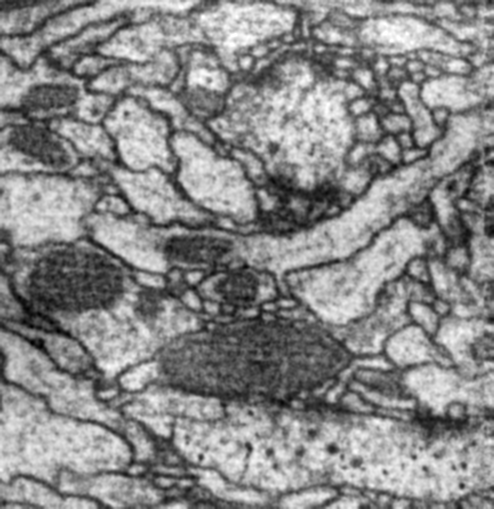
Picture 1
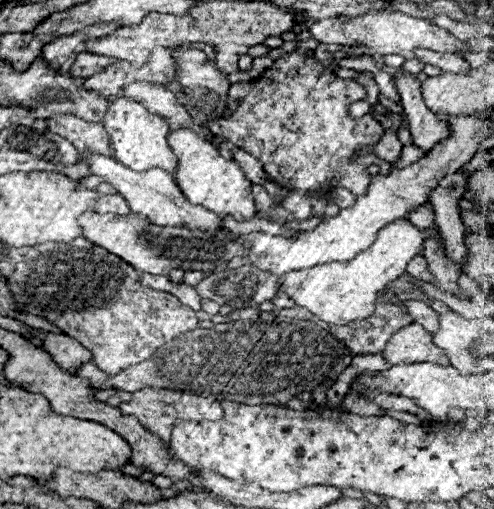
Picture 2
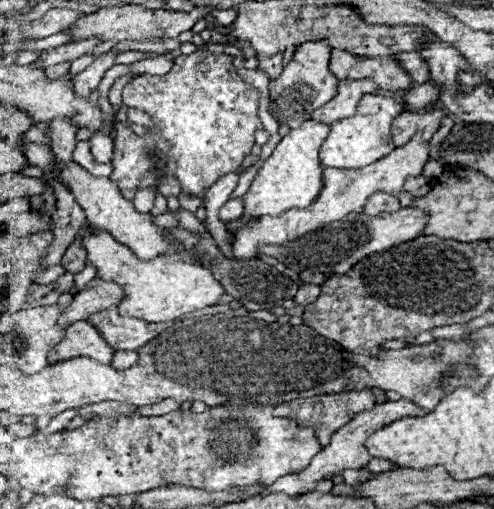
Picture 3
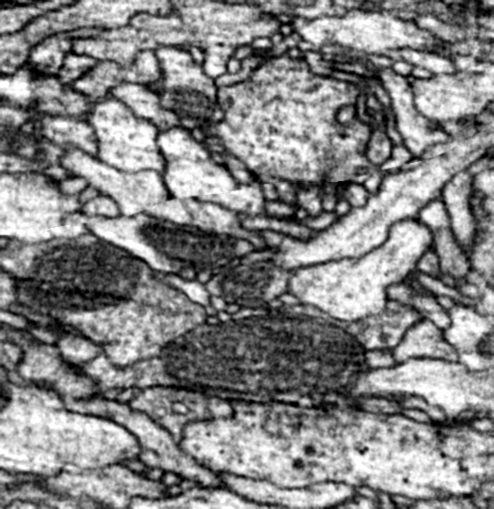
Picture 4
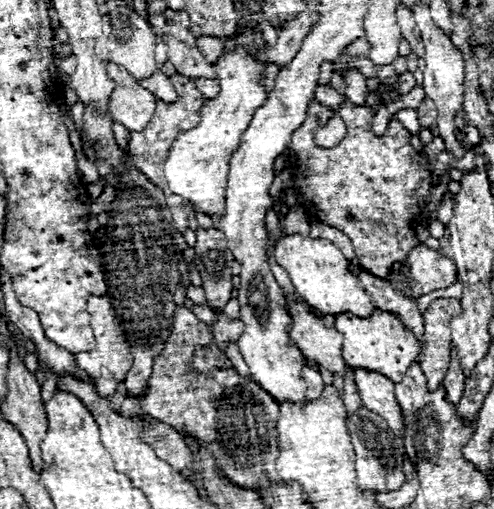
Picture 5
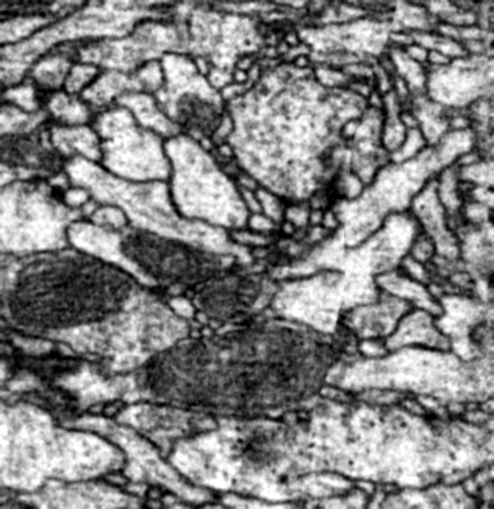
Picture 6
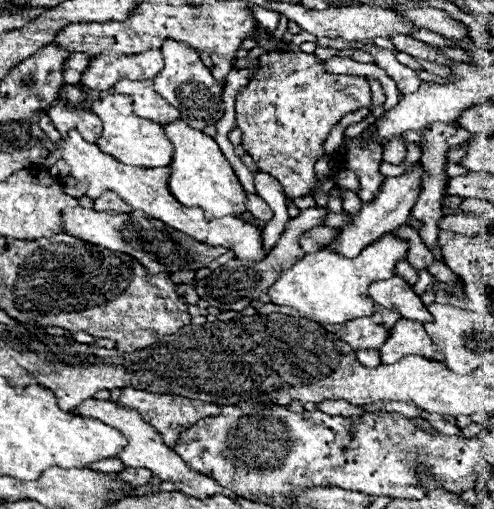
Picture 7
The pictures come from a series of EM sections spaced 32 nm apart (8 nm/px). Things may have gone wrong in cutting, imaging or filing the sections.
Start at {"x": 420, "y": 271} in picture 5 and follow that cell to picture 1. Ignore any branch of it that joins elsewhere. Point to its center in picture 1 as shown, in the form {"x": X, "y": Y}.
{"x": 207, "y": 85}

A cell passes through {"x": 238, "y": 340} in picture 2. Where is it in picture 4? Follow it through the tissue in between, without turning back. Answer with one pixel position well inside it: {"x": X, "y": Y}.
{"x": 270, "y": 359}

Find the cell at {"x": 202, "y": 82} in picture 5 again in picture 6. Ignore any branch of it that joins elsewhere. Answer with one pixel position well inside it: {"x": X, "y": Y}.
{"x": 422, "y": 250}

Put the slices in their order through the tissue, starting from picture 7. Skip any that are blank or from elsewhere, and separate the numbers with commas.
7, 3, 6, 4, 2, 1, 5

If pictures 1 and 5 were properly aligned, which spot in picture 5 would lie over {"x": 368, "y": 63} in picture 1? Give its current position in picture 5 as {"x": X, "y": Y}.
{"x": 421, "y": 110}

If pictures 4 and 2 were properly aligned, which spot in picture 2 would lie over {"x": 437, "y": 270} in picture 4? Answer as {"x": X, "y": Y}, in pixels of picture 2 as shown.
{"x": 426, "y": 272}

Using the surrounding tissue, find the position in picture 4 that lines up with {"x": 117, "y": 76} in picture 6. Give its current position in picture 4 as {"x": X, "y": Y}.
{"x": 109, "y": 66}

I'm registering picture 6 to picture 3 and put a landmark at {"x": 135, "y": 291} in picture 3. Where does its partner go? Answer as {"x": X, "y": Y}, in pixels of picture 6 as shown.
{"x": 361, "y": 279}

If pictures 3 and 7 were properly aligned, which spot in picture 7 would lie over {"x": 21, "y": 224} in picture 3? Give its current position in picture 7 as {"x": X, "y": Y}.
{"x": 472, "y": 224}

